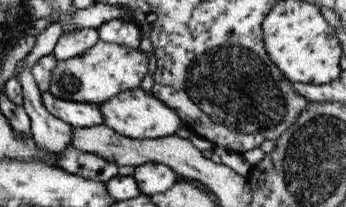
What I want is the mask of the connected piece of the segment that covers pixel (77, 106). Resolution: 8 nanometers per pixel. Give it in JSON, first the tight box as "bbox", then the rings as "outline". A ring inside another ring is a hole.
{"bbox":[40,91,101,127],"outline":[[[43,91],[40,94],[41,104],[45,110],[62,120],[65,124],[73,127],[88,127],[101,125],[101,112],[99,105],[91,102],[67,102]]]}

